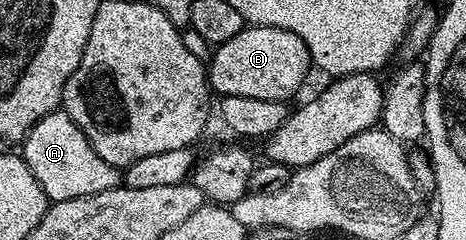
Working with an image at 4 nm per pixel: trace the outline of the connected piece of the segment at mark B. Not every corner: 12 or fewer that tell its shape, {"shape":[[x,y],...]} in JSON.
{"shape":[[248,27],[218,45],[220,97],[290,101],[313,65],[297,34]]}

